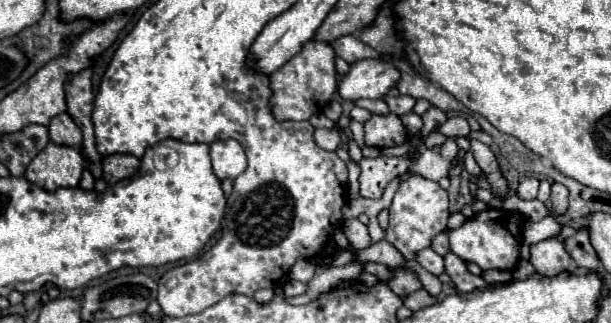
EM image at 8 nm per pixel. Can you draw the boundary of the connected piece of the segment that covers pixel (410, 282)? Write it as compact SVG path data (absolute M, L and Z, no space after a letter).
M394 269L392 273L394 273L394 277L388 281L388 285L398 297L404 297L404 295L408 295L412 291L418 291L422 287L418 277L408 269Z

